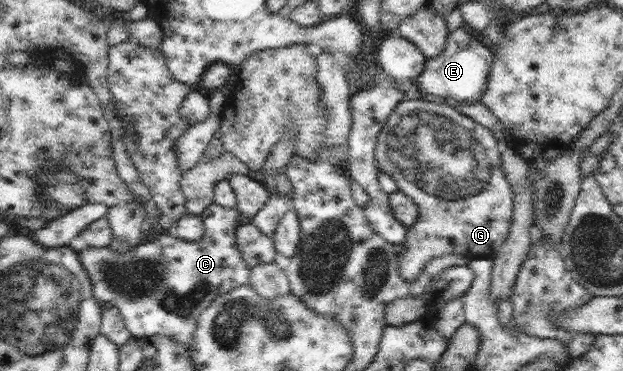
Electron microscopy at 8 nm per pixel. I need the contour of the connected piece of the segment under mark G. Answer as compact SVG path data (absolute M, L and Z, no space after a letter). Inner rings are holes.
M403 98L392 111L377 136L375 159L381 177L389 174L397 182L397 188L418 205L418 221L407 229L402 244L404 251L399 259L399 273L403 279L413 281L431 258L452 251L470 259L494 258L508 236L514 216L514 193L505 177L501 148L489 128L446 102L437 104Z

